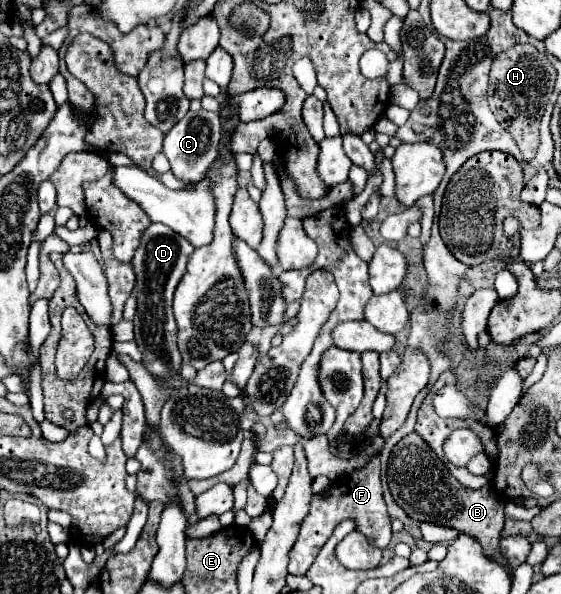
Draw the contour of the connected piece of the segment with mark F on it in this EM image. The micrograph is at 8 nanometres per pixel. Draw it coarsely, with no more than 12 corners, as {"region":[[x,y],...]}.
{"region":[[378,455],[312,497],[290,549],[304,575],[342,519],[378,549],[390,543]]}

